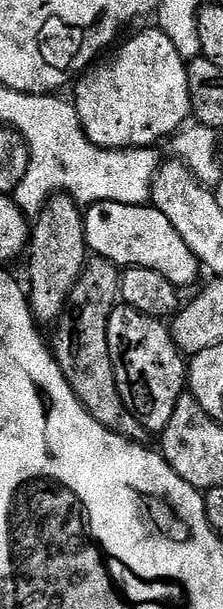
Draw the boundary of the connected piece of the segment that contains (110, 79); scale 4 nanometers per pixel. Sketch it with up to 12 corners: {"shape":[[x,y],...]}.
{"shape":[[156,26],[79,77],[97,148],[150,148],[192,116],[188,64]]}

